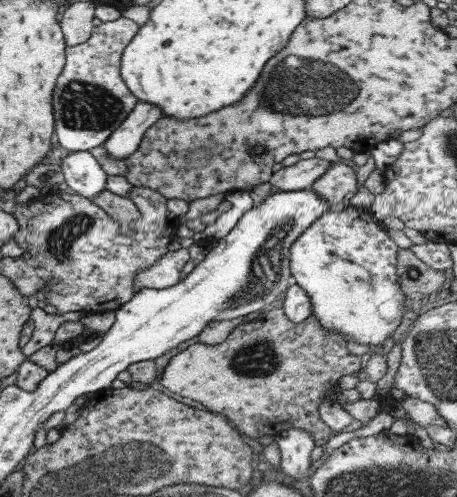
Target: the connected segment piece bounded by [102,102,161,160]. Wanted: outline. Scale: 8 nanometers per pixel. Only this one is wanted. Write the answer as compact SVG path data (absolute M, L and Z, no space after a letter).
M137 102L131 112L115 130L103 141L105 154L123 160L137 148L143 133L161 118L161 110L143 102Z

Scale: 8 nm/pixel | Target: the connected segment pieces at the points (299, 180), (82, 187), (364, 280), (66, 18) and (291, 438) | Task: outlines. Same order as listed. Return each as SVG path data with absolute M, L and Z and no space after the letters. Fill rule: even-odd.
M312 157L299 159L292 166L281 167L269 176L269 184L281 191L297 191L307 189L312 182L321 176L331 161Z
M89 151L71 152L61 159L63 181L75 194L95 198L105 190L107 176Z
M340 208L337 211L328 211L323 213L319 218L316 218L307 229L303 230L289 246L289 272L290 276L293 276L296 285L301 287L307 297L309 298L311 315L317 320L319 327L325 331L334 332L335 335L342 337L343 339L351 339L355 344L367 344L367 346L381 346L387 338L392 338L393 332L399 324L401 324L401 318L405 314L406 310L403 307L405 300L409 297L407 294L401 291L401 285L396 280L395 264L396 264L396 252L399 250L397 244L389 238L386 233L386 228L381 227L377 223L377 219L371 215L371 212L366 209L359 208Z
M76 1L63 11L59 19L60 30L67 47L85 42L93 30L93 9L91 1Z
M287 428L274 436L280 452L280 470L291 480L301 480L307 476L310 452L314 441L298 428Z

